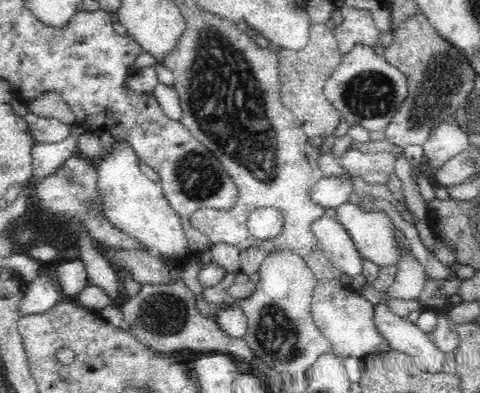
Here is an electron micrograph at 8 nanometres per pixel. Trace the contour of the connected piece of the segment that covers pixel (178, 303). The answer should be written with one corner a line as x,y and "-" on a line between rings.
183,280
173,284
143,284
141,292
131,296
119,310
123,314
123,322
129,326
129,332
155,352
167,354
181,348
191,348
205,354
223,352
233,358
241,358
259,370
255,354
245,338
231,338
219,328
215,318
203,318
197,310
195,294
183,284

